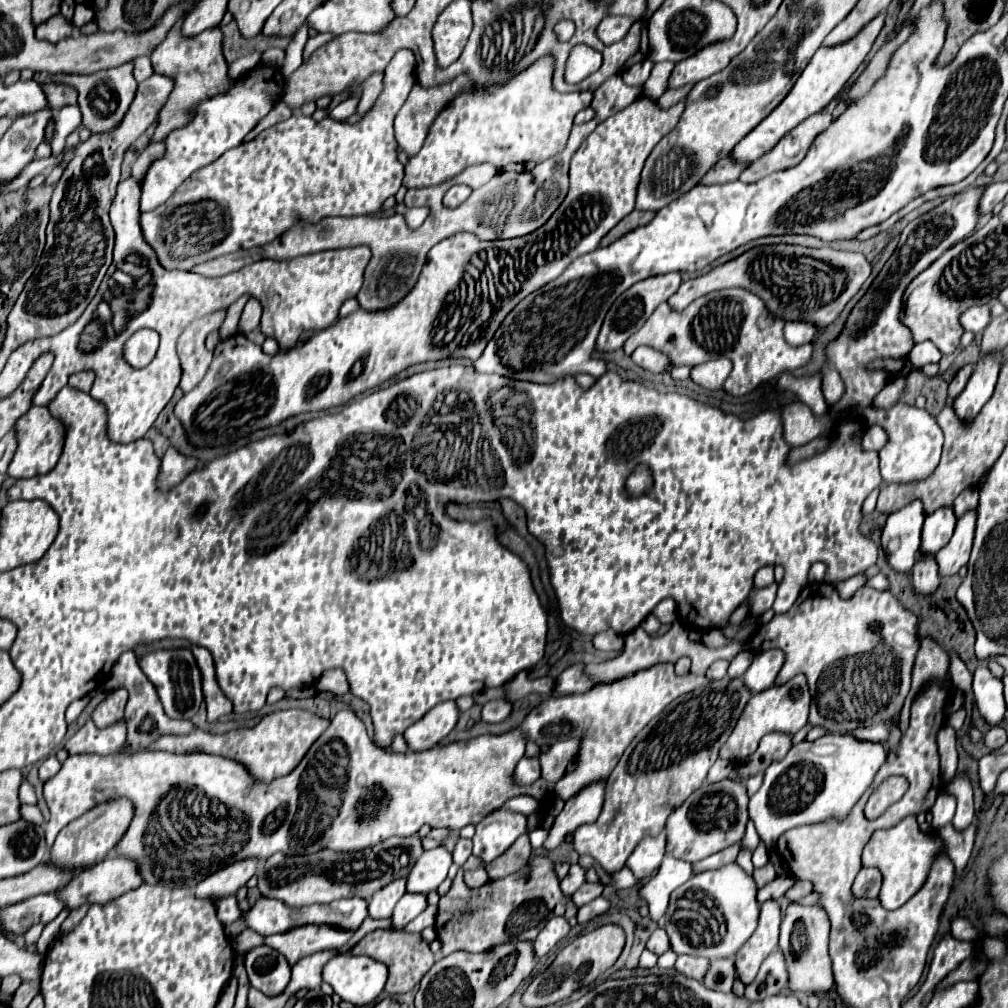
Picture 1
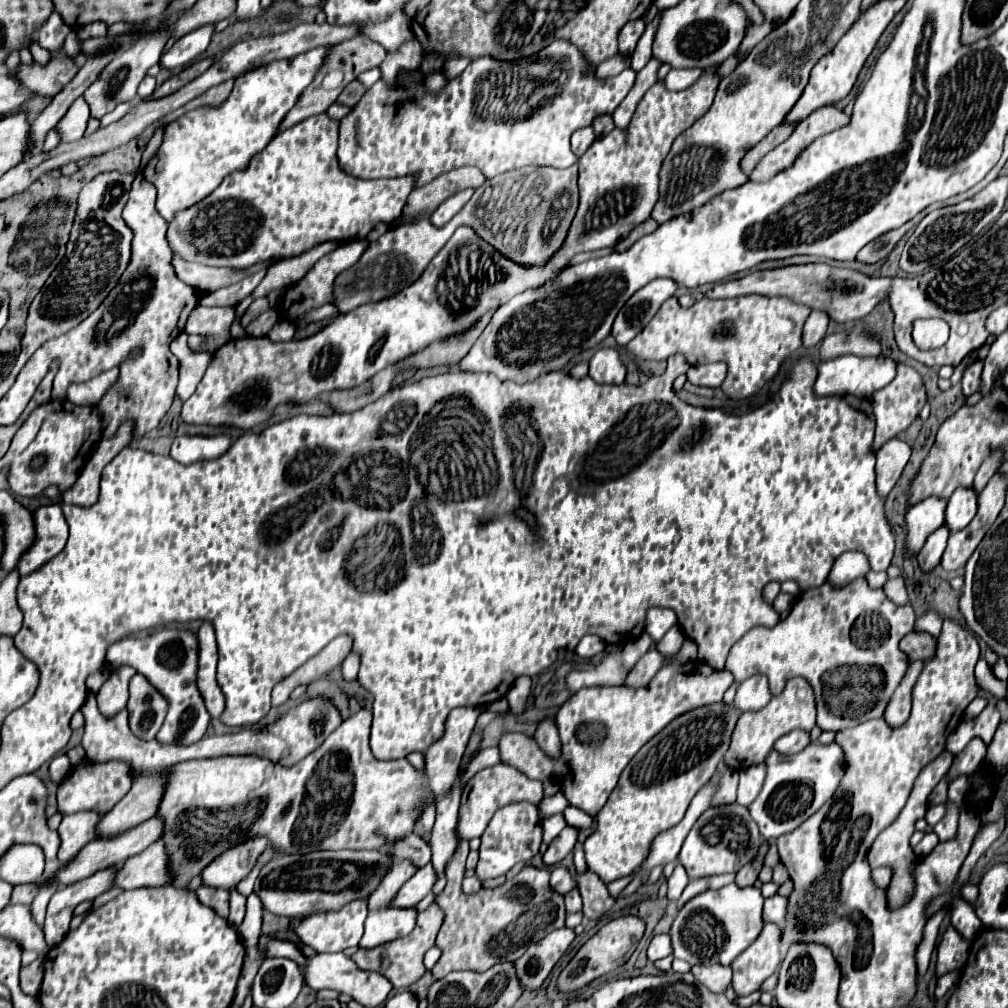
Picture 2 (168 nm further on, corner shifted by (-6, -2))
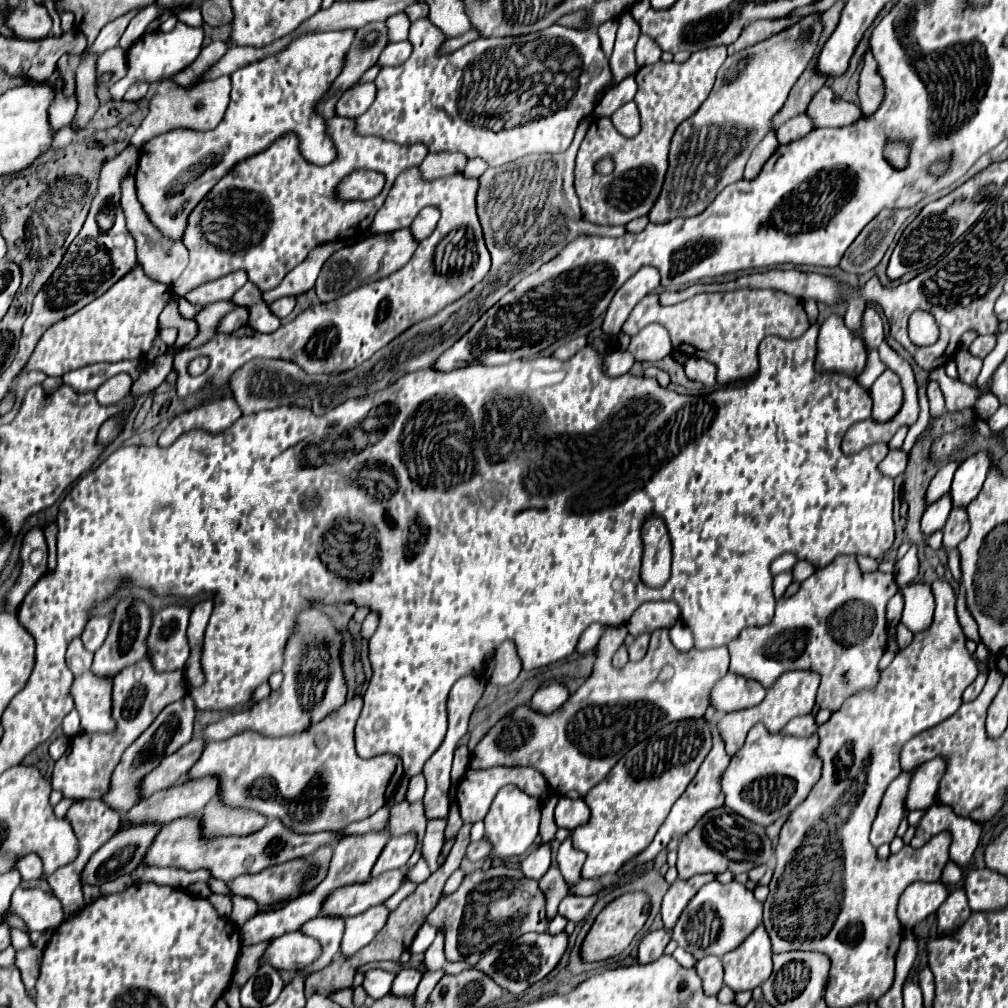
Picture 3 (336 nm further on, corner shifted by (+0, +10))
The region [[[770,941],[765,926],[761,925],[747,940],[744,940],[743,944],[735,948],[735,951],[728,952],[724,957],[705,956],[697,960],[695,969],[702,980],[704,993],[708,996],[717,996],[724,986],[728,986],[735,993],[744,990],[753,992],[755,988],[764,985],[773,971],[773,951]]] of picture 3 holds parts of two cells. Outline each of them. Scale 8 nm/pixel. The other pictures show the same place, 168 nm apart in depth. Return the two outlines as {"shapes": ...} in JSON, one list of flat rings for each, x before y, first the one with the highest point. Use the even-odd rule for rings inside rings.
{"shapes":[[[764,925,756,928,735,951,724,957,723,982,733,992,742,992,764,985,773,971,773,951]],[[705,956,697,960,695,969,703,983,703,991,708,996,717,996,723,988,723,962,721,957]]]}

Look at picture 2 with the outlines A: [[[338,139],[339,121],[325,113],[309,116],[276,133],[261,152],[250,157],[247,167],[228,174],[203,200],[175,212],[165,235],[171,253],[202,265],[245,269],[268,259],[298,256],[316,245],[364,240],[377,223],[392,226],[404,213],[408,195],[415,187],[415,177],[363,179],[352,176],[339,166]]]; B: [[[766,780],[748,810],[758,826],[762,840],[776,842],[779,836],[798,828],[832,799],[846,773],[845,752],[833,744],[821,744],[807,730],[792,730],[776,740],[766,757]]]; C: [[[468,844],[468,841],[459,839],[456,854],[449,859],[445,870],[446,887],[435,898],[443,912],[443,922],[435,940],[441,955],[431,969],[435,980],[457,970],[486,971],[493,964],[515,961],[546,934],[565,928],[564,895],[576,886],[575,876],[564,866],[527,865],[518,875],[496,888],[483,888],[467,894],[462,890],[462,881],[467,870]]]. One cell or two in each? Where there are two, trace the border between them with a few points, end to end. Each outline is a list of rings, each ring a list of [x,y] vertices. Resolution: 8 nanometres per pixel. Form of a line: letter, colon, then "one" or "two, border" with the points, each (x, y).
A: one
B: two, border (812, 738), (809, 743), (790, 756), (773, 750)
C: two, border (551, 867), (549, 885), (563, 895)

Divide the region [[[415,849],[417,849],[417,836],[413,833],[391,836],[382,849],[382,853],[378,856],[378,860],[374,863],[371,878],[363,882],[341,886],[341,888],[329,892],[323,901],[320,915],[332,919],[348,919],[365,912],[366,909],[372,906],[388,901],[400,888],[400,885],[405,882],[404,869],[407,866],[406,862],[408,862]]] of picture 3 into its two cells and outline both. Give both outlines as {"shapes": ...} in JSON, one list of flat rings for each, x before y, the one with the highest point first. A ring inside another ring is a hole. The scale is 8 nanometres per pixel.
{"shapes":[[[408,833,400,836,391,836,378,860,371,870,371,877,379,876,388,870,405,869,409,858,417,849,417,836]],[[388,870,366,881,348,884,329,892,322,904,321,916,348,919,366,909,388,901,405,882,404,870]]]}

